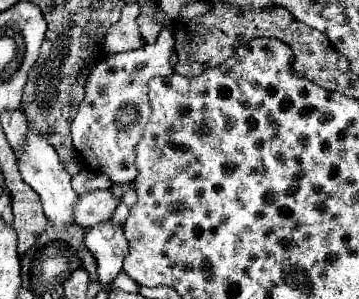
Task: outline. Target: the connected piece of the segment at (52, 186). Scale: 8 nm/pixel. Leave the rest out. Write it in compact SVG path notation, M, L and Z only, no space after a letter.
M34 130L28 132L24 154L18 158L18 168L22 174L22 180L32 186L32 190L40 196L44 214L46 218L56 226L56 228L70 228L74 224L74 204L78 202L78 194L70 186L70 174L60 166L60 160L56 158L56 150L44 138L40 138Z

